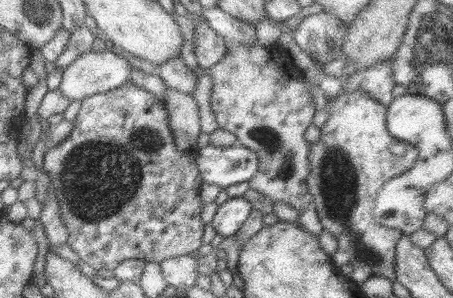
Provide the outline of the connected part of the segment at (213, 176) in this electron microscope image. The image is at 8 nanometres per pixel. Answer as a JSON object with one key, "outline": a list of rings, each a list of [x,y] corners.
{"outline":[[[241,145],[231,148],[204,146],[194,151],[197,168],[203,183],[214,184],[222,190],[236,183],[249,182],[259,170],[259,159],[255,152]]]}

